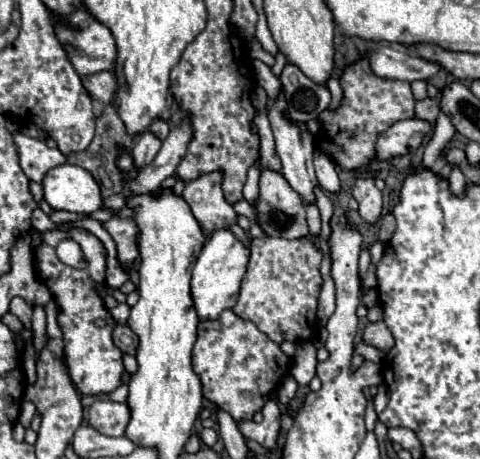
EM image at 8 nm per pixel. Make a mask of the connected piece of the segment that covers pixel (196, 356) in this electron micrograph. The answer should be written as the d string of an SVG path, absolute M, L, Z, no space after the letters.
M225 310L217 322L205 320L199 324L197 342L193 346L193 370L201 380L203 396L229 412L235 420L251 420L279 388L289 366L291 360L281 352L279 344L253 322L237 318L233 310Z

